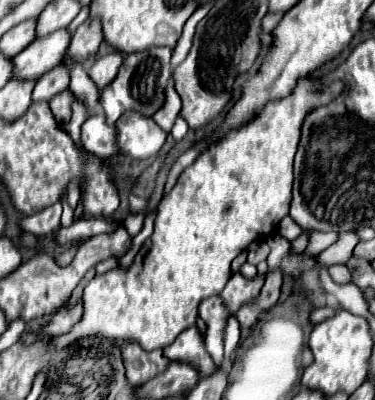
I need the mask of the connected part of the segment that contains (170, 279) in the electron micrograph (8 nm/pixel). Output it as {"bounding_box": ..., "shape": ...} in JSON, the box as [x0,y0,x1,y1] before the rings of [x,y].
{"bounding_box":[48,79,344,355],"shape":[[[298,79],[286,99],[268,101],[248,123],[228,131],[218,143],[208,147],[190,167],[186,167],[176,185],[164,195],[158,205],[154,233],[142,245],[128,269],[114,269],[96,275],[84,289],[84,319],[70,333],[55,336],[48,342],[53,355],[67,348],[84,335],[104,335],[120,341],[136,341],[144,351],[162,349],[192,327],[198,319],[198,305],[210,295],[218,295],[230,279],[230,263],[250,243],[265,240],[276,233],[278,225],[290,209],[294,155],[300,141],[300,129],[308,113],[336,99],[344,91],[342,81],[330,85]]]}

